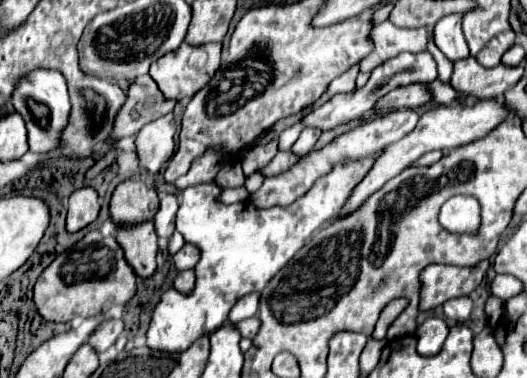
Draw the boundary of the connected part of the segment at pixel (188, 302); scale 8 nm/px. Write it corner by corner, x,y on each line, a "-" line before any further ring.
376,157
370,161
352,161
352,165
336,165
332,173
316,179
312,189
296,199
296,203
270,209
258,209
250,201
224,205
220,203
222,187
216,181
192,185
180,195
180,209
176,215
176,229
184,235
186,243
192,243
200,249
200,261
196,265
196,287
192,293
180,293
170,287
154,307
148,331
146,345
158,351
184,351
198,337
214,333
224,319
228,319
230,309
236,301
248,293
260,293
266,283
296,255
306,239
324,223
336,217
348,201
348,193
356,187
368,169
376,163

